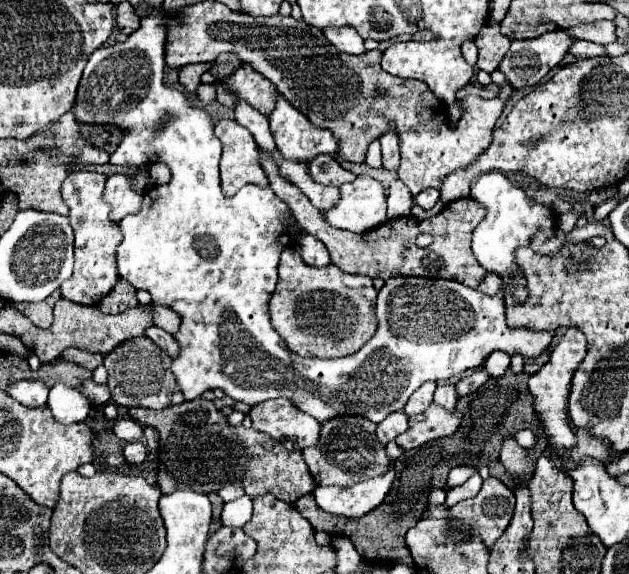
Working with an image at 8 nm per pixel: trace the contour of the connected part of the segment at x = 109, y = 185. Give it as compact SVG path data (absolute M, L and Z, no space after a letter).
M112 175L106 181L104 201L112 207L112 223L120 225L124 215L132 215L142 207L142 195L130 187L128 175Z

